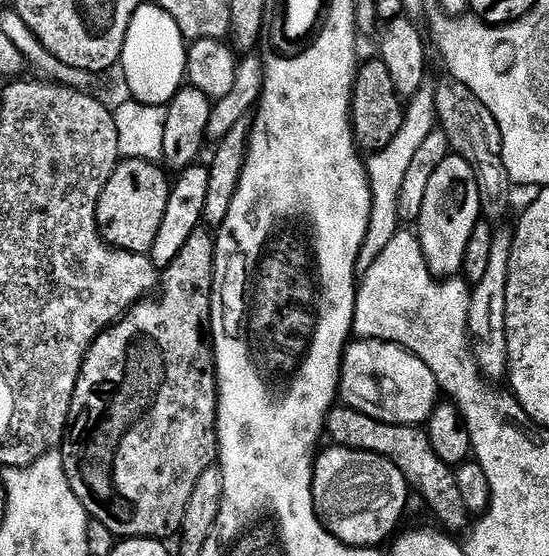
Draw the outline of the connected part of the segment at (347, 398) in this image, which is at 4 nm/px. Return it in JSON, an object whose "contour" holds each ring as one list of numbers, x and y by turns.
{"contour":[[361,338,358,339,359,342,353,343,351,346,347,347,344,354,343,360,341,362,341,372,339,374,339,390,337,386,337,392,341,394,341,398,344,402,342,402,348,409,355,410,361,412,363,415,369,416,371,419,377,419,379,422,383,423,393,423,397,426,405,426,408,428,418,427,426,425,427,422,430,421,431,414,435,410,438,405,439,393,441,393,441,387,438,385,436,376,431,372,430,368,425,365,420,359,417,357,410,356,405,350,401,349,397,345,392,345,385,341,381,341,378,339,370,339,370,338]]}

